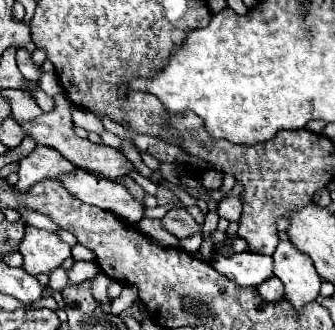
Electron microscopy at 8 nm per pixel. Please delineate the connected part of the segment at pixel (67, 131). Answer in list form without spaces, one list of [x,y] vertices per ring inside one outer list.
[[[63,93],[55,95],[53,99],[55,99],[55,109],[51,113],[43,113],[43,115],[39,115],[33,121],[19,121],[19,125],[25,129],[25,133],[29,137],[33,137],[33,141],[37,145],[45,145],[45,147],[57,149],[75,167],[85,169],[89,173],[103,175],[107,179],[117,179],[117,177],[123,177],[123,175],[129,175],[131,171],[135,171],[135,165],[119,149],[113,149],[113,147],[107,147],[107,145],[97,145],[97,143],[91,143],[89,139],[77,137],[75,131],[73,131],[73,121],[71,121],[71,111],[69,111],[69,105],[71,105],[69,99]]]

